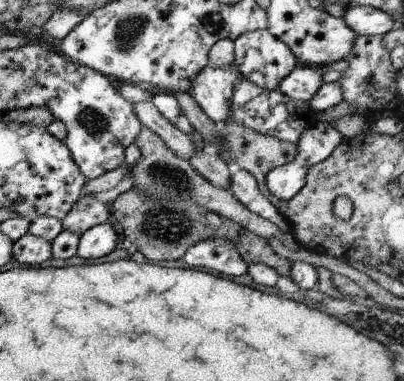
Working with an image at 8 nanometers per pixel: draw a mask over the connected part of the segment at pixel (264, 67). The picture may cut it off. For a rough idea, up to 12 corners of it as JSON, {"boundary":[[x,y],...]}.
{"boundary":[[266,29],[234,41],[234,65],[259,88],[276,90],[298,63]]}

